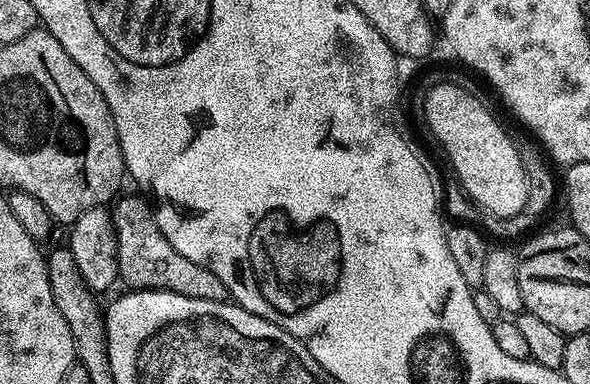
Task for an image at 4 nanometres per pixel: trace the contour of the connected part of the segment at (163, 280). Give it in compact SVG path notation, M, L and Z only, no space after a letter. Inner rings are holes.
M117 196L110 209L112 222L116 228L116 254L118 255L118 267L120 268L119 280L121 282L125 281L128 284L125 286L131 287L133 290L165 289L171 293L186 295L190 299L228 301L228 288L224 286L222 279L218 279L218 275L214 275L214 271L210 271L198 263L193 263L191 259L186 259L186 255L178 255L178 251L174 251L174 247L170 247L166 235L162 235L162 231L158 227L153 206L151 204L147 205L140 197L124 196Z

